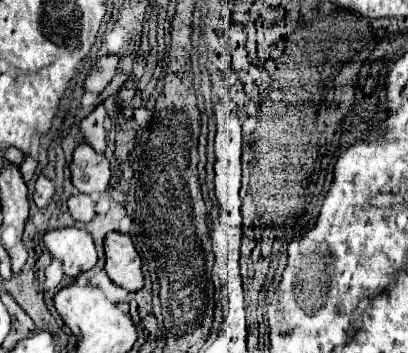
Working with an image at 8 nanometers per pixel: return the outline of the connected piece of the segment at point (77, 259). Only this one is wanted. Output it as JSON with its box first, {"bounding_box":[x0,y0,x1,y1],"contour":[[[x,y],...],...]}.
{"bounding_box":[44,228,98,278],"contour":[[[80,228],[48,230],[44,234],[44,246],[52,258],[62,262],[64,274],[72,278],[88,272],[98,260],[92,236]]]}

